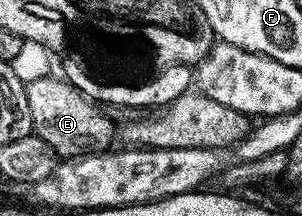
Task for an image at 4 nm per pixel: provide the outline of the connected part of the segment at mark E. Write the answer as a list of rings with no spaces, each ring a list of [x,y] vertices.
[[[50,76],[35,80],[26,85],[25,91],[27,108],[31,108],[33,133],[47,140],[57,155],[95,154],[108,151],[114,145],[115,126],[113,130],[112,120],[101,111],[104,109],[93,99],[85,97],[80,90],[76,90],[64,77]]]

